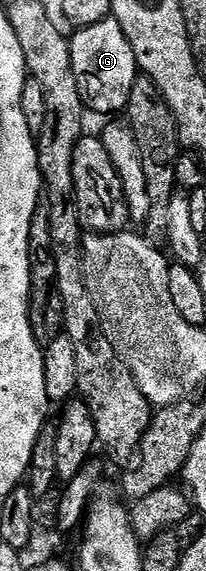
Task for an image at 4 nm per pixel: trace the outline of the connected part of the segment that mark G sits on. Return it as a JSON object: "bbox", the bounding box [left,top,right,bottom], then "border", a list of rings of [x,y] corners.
{"bbox":[69,17,137,115],"border":[[[108,17],[97,21],[97,25],[80,27],[74,34],[69,39],[72,71],[84,108],[99,115],[126,112],[129,89],[133,89],[135,84],[137,68],[133,51],[119,22],[114,17]]]}

